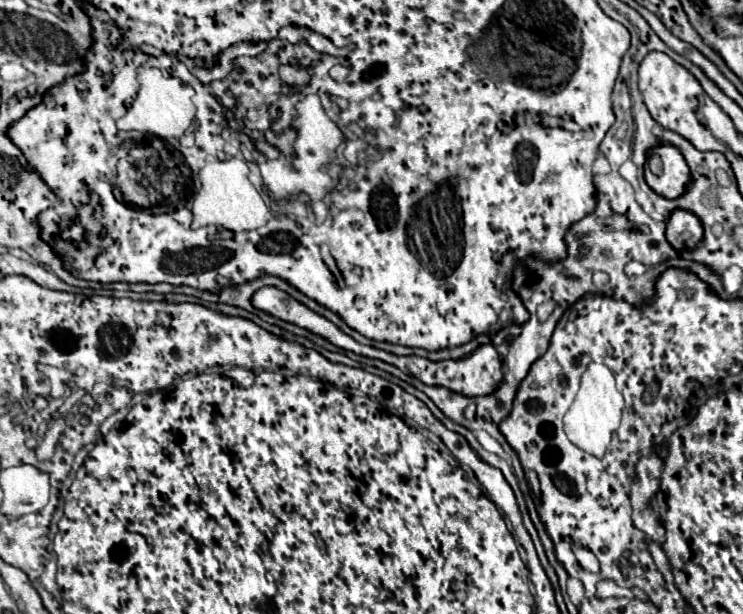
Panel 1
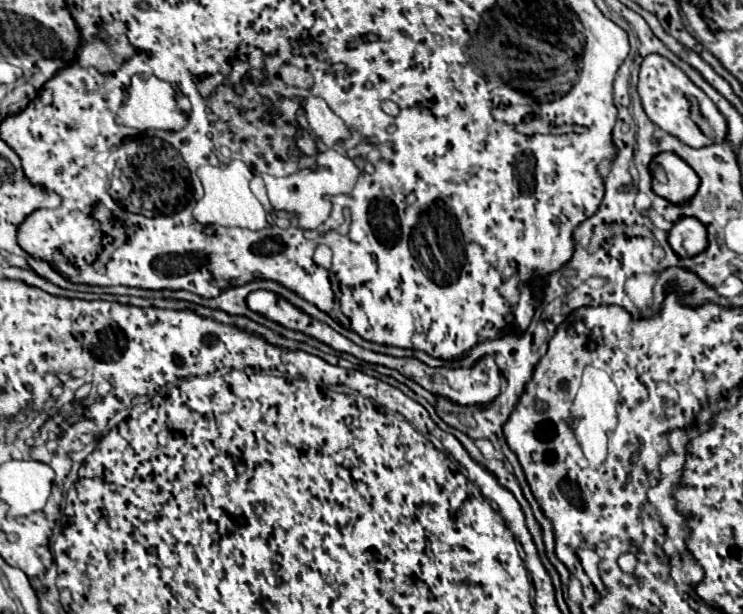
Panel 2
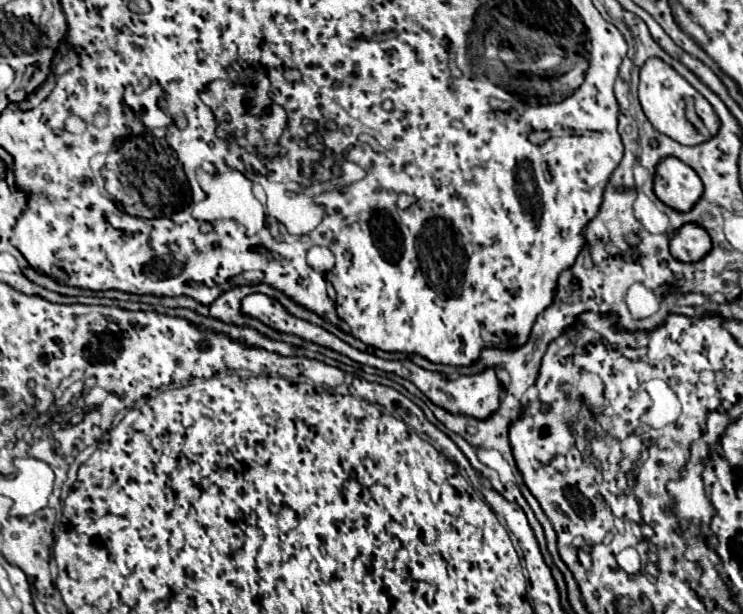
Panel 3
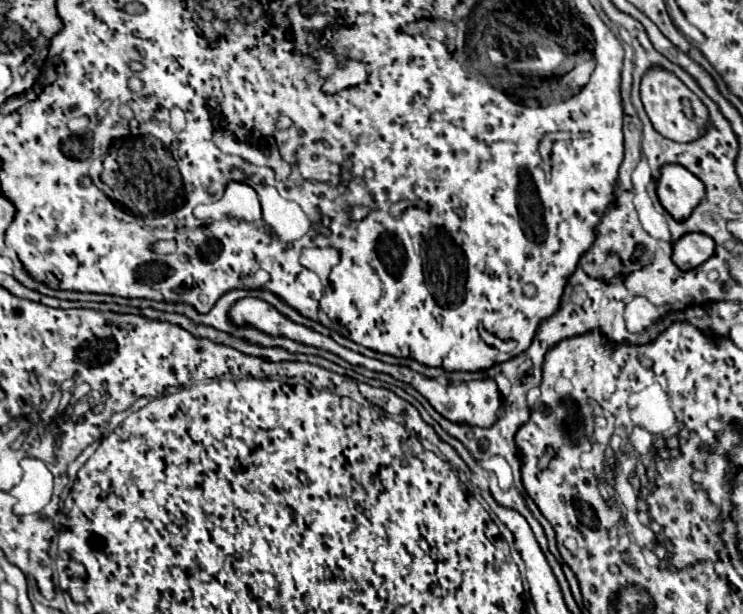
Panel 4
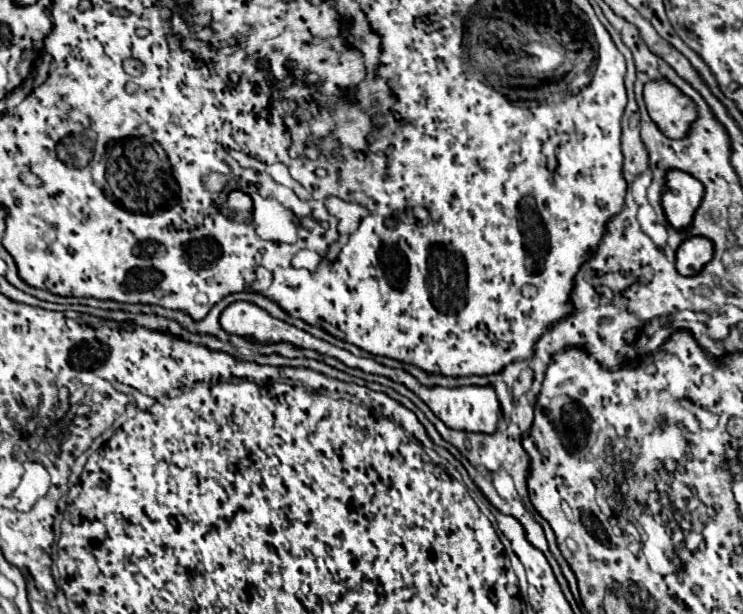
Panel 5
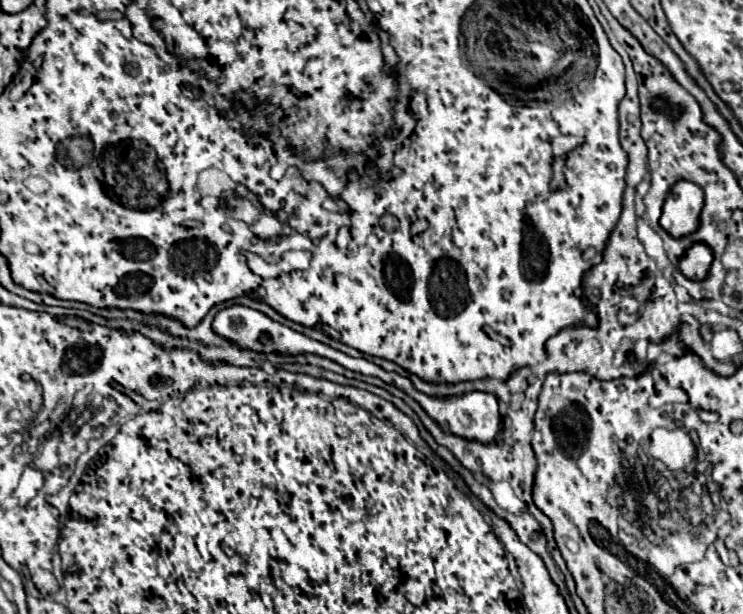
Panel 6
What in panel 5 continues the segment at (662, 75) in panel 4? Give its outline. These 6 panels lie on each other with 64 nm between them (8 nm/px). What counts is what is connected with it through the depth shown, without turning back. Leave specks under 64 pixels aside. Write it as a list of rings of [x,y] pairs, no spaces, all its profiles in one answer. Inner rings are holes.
[[[664,80],[644,84],[644,102],[652,120],[660,124],[660,132],[674,140],[680,140],[688,132],[688,124],[698,116],[694,100],[674,84],[664,84]]]

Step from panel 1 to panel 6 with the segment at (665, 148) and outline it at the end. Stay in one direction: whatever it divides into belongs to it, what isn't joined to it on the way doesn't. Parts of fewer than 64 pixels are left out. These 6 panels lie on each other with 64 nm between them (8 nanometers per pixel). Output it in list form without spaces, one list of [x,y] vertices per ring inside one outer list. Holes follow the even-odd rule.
[[[678,180],[662,206],[660,226],[674,238],[692,234],[698,228],[698,214],[704,206],[704,190],[690,180]]]

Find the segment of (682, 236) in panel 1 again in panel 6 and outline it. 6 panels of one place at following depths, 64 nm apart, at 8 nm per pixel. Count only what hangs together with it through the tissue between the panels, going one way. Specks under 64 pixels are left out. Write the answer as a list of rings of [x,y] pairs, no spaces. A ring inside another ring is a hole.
[[[692,244],[680,258],[680,272],[690,280],[704,280],[712,264],[712,250],[706,244]]]

